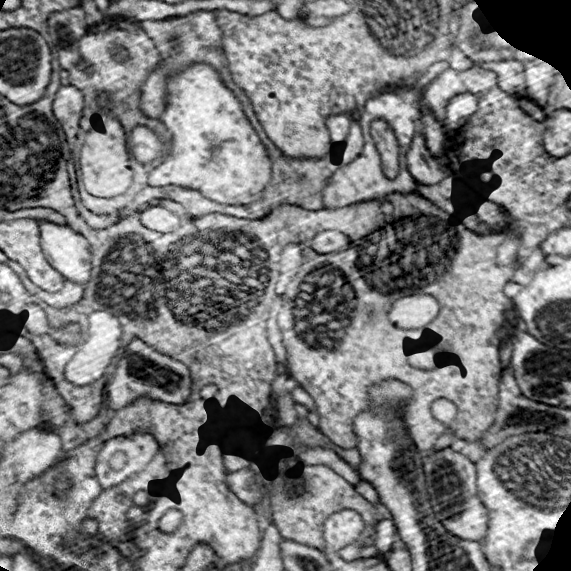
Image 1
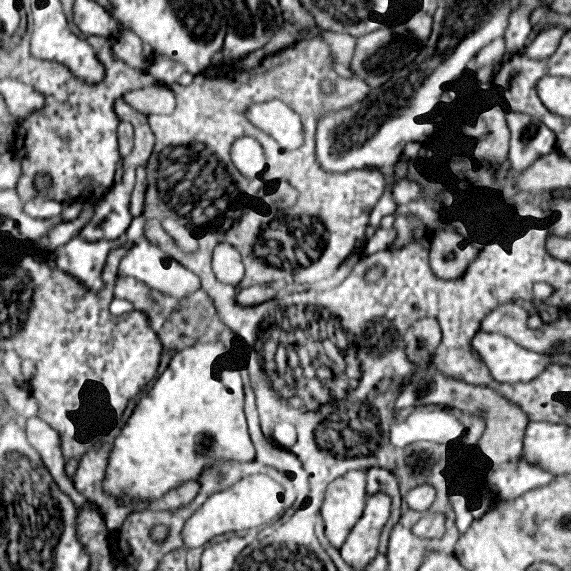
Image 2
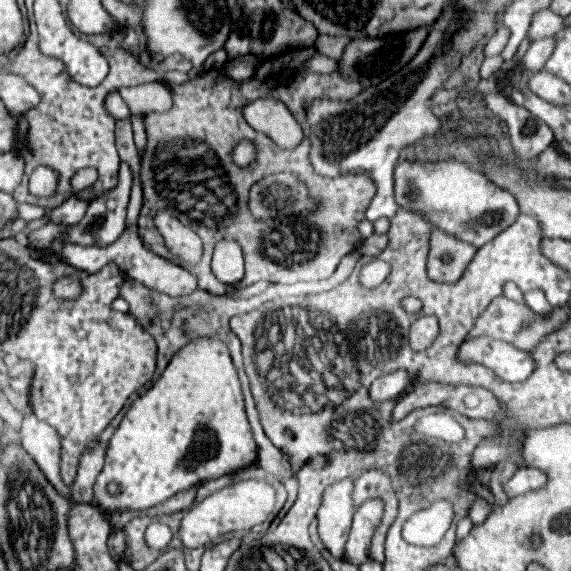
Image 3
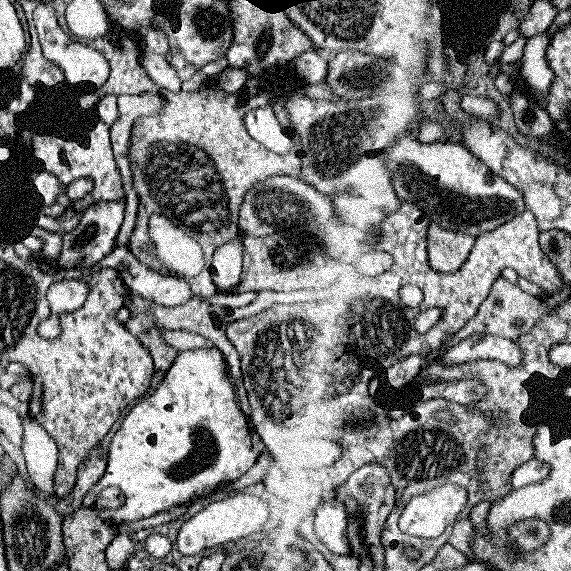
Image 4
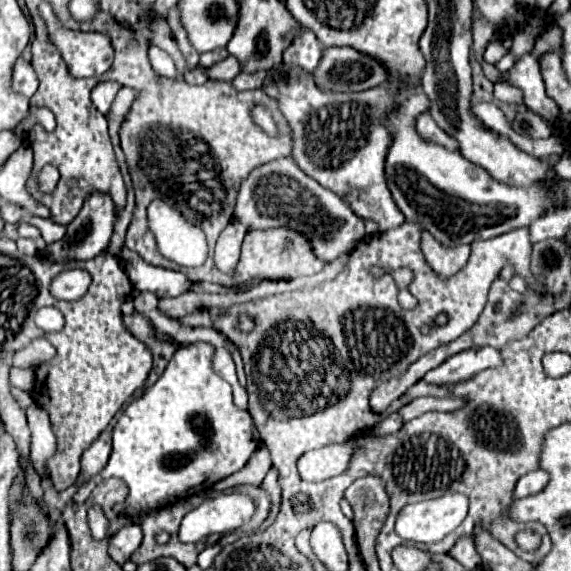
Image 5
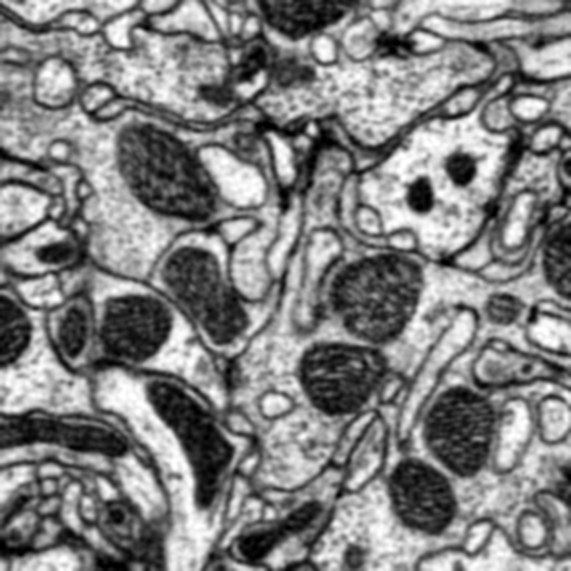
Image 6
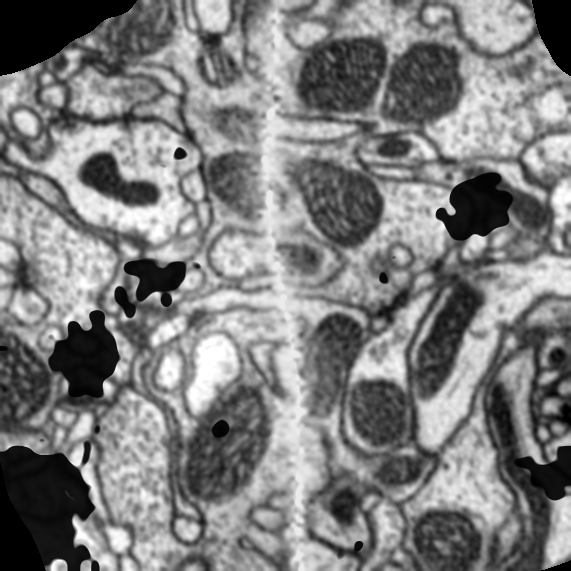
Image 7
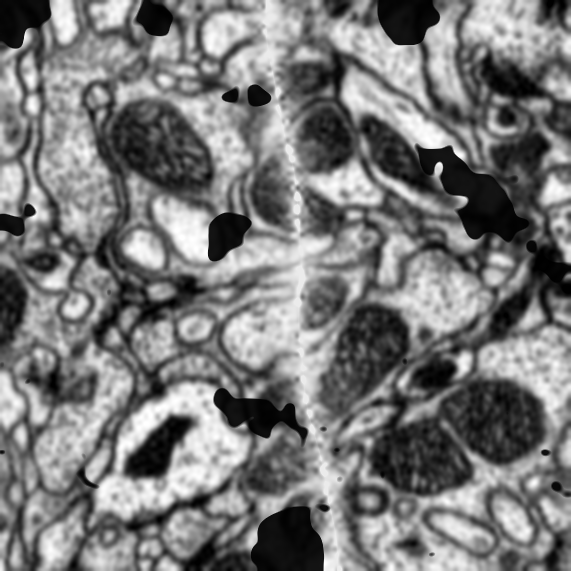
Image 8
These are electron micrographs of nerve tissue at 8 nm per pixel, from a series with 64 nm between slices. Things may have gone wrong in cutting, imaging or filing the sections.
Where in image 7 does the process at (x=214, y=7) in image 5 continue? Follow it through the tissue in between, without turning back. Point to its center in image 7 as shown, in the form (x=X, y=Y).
(x=320, y=567)

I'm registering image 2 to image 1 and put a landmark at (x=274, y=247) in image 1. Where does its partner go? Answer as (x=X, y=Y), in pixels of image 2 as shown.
(x=256, y=313)

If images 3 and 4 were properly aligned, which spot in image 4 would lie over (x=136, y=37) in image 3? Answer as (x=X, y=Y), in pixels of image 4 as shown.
(x=135, y=46)

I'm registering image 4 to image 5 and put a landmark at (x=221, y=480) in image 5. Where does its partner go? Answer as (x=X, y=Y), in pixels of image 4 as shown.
(x=220, y=489)

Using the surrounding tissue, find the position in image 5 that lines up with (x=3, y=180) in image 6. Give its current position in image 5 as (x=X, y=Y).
(x=187, y=1)

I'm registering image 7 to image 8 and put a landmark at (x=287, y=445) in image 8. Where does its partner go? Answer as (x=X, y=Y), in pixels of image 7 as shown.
(x=227, y=136)

